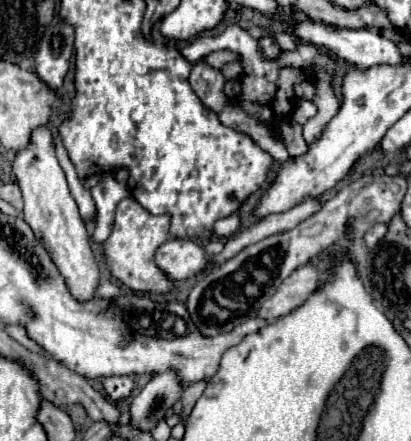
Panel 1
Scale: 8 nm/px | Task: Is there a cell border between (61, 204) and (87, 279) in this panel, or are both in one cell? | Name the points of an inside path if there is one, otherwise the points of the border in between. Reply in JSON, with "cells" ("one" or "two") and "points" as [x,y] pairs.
{"cells":"one","points":[[67,212],[78,249]]}

